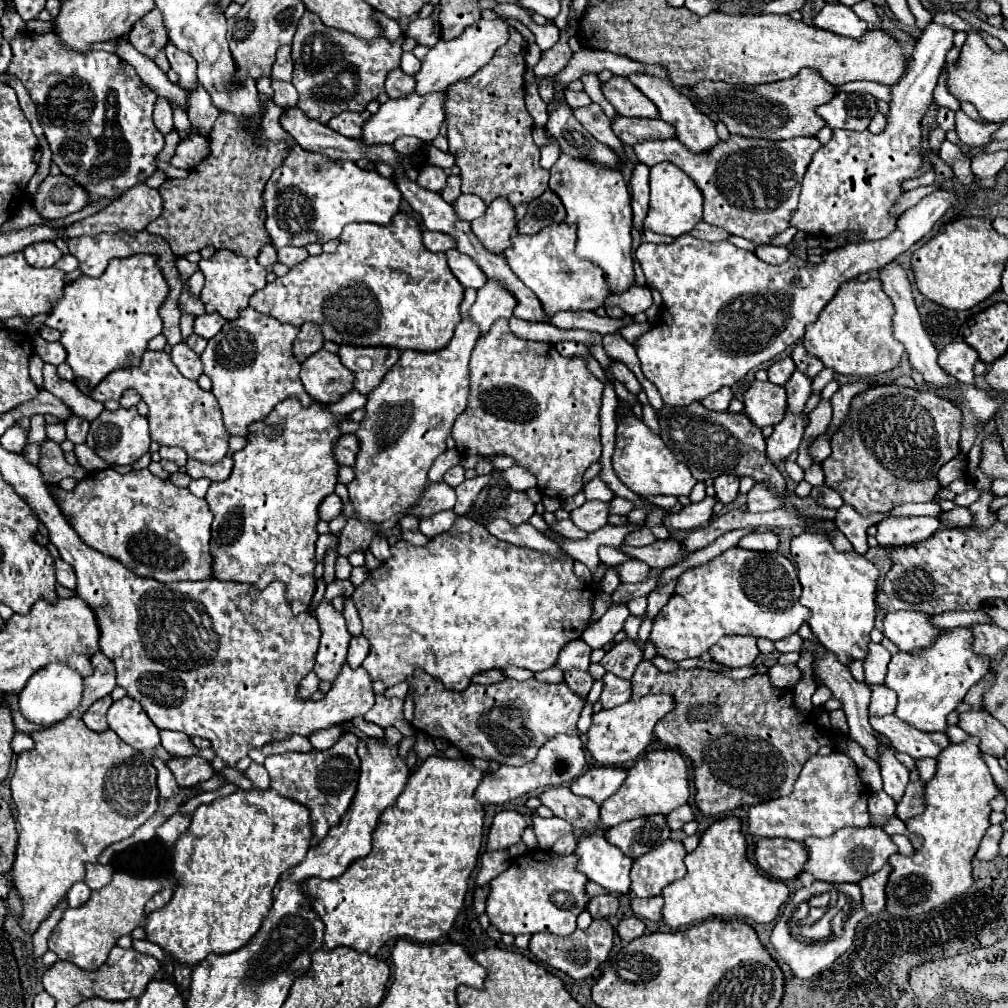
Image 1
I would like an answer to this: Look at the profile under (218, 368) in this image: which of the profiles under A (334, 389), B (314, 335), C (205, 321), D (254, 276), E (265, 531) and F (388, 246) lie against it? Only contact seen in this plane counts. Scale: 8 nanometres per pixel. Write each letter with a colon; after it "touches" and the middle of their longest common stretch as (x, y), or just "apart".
A: touches (303, 384)
B: touches (292, 348)
C: touches (217, 333)
D: touches (238, 314)
E: touches (274, 408)
F: touches (273, 317)

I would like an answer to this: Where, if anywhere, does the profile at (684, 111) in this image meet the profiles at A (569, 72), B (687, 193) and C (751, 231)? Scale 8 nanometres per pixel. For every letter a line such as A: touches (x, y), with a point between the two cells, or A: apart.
A: touches (649, 74)
B: apart
C: touches (691, 150)

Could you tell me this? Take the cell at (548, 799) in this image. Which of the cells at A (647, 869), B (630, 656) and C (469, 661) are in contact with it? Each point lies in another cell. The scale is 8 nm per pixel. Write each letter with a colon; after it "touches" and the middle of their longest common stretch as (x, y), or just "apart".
A: apart
B: apart
C: apart

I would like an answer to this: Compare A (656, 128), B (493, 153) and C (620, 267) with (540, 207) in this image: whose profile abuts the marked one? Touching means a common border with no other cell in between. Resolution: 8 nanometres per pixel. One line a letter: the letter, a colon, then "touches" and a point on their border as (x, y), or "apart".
A: apart
B: touches (539, 196)
C: touches (561, 202)

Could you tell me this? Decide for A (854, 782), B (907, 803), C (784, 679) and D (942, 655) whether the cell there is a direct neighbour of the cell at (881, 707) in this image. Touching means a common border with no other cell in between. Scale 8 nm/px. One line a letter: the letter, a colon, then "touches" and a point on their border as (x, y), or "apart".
A: apart
B: apart
C: apart
D: touches (895, 693)

